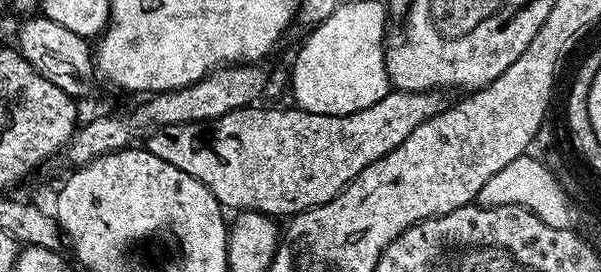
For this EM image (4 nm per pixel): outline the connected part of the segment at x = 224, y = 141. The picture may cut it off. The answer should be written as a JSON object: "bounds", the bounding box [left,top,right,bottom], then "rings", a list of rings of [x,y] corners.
{"bounds":[146,90,445,218],"rings":[[[390,90],[386,98],[374,106],[366,106],[366,110],[341,116],[314,114],[295,106],[236,108],[211,122],[170,124],[158,128],[147,137],[146,151],[162,158],[162,162],[170,162],[170,166],[178,166],[178,170],[190,174],[190,178],[198,178],[198,182],[202,182],[202,186],[206,186],[206,190],[210,190],[210,194],[214,194],[214,198],[218,198],[225,209],[260,212],[273,218],[291,218],[298,212],[330,202],[359,172],[366,170],[366,166],[378,162],[378,158],[390,154],[390,150],[406,142],[406,138],[410,138],[410,134],[414,134],[422,122],[444,111],[444,96],[445,93],[440,90]]]}

